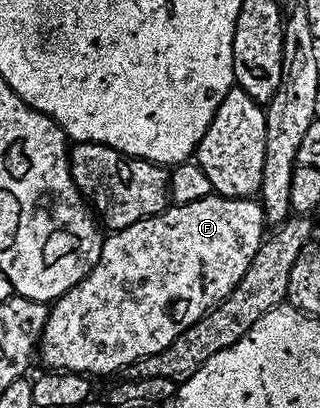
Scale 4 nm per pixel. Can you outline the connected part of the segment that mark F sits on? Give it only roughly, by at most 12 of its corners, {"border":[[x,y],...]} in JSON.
{"border":[[260,201],[112,231],[49,306],[39,362],[113,374],[243,280]]}

